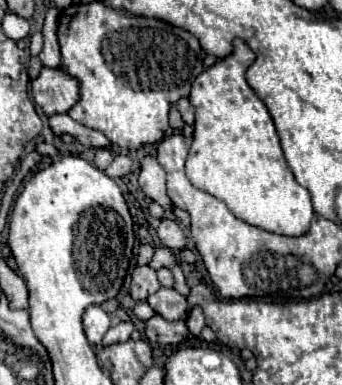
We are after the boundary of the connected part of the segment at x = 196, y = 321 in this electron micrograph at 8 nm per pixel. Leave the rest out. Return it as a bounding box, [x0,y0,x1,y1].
[187,306,205,336]

